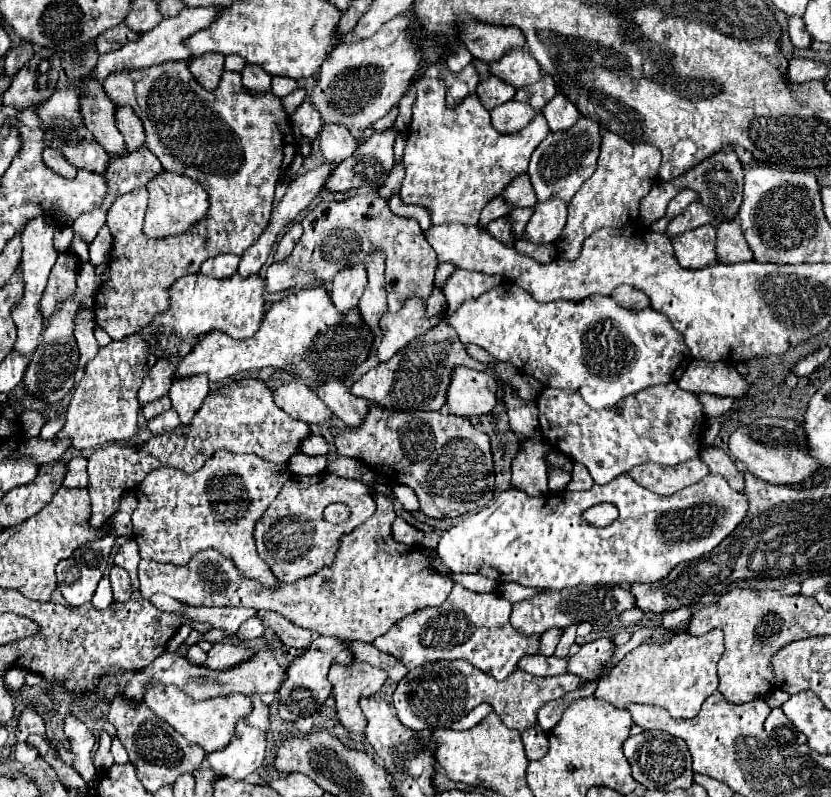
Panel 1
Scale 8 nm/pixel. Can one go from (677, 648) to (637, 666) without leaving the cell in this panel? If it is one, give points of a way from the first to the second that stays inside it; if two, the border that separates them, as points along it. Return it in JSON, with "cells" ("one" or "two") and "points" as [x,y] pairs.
{"cells":"one","points":[[657,655]]}

